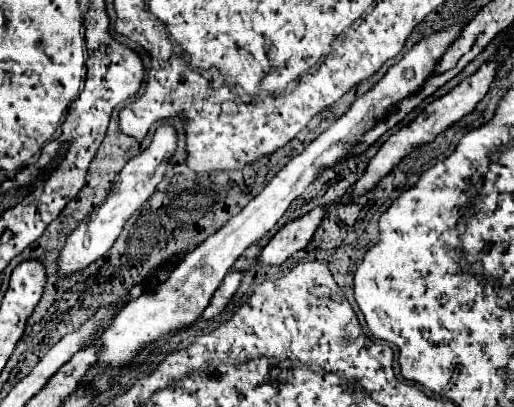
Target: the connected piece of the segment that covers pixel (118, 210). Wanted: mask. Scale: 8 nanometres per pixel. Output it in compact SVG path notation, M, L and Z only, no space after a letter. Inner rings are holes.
M165 123L159 125L153 141L149 143L149 147L139 153L137 157L129 159L127 165L121 169L121 173L115 179L115 185L109 193L109 197L101 203L101 207L97 207L67 239L67 245L63 247L63 251L59 253L59 275L69 275L75 273L87 265L91 265L93 261L97 261L99 257L105 255L105 251L109 251L109 247L115 243L115 239L119 237L123 225L129 221L129 217L153 195L155 187L163 181L165 171L171 163L171 157L177 149L177 131L173 125Z

